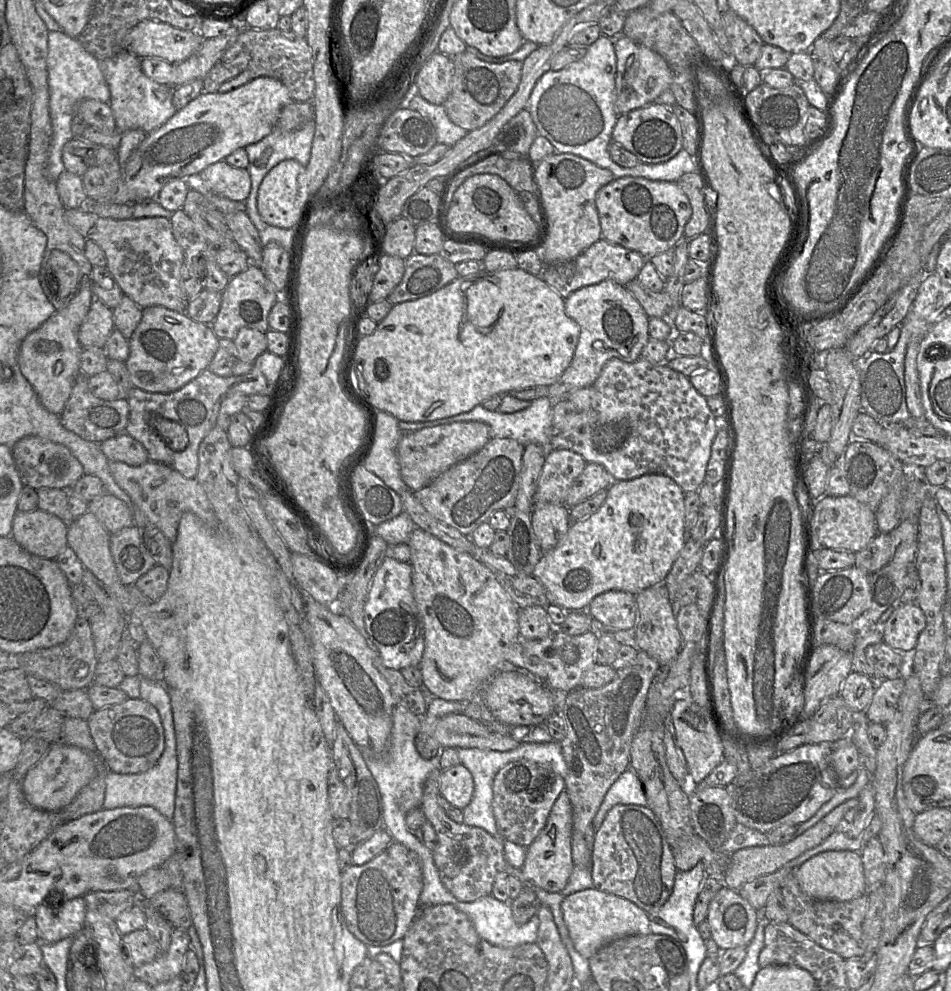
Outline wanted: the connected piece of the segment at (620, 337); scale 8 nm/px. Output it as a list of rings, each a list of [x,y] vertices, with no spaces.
[[[605,280],[580,288],[565,298],[565,312],[580,327],[573,359],[561,377],[548,387],[553,402],[567,398],[575,390],[591,387],[599,377],[604,364],[617,358],[633,363],[650,339],[649,316],[634,296],[622,285]]]

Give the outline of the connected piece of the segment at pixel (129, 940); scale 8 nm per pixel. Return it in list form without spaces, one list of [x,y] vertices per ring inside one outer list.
[[[146,928],[123,935],[122,948],[134,967],[149,963],[160,955],[158,942]]]

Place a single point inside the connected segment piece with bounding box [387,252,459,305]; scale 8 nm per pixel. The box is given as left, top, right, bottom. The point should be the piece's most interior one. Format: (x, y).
(424, 274)

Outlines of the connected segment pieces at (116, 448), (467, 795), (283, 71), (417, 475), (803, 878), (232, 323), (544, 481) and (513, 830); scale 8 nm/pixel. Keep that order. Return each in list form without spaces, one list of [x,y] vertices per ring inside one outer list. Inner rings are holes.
[[[126,432],[101,442],[100,448],[110,461],[130,466],[140,466],[150,460],[144,446]]]
[[[461,763],[440,775],[440,794],[455,808],[463,810],[470,804],[474,793],[474,780],[470,771]]]
[[[247,28],[239,34],[236,41],[225,51],[220,62],[231,61],[241,52],[250,54],[248,66],[239,75],[222,83],[218,88],[219,93],[229,92],[257,77],[267,76],[284,84],[295,102],[312,101],[315,90],[312,52],[305,37],[300,37],[291,30]]]
[[[478,421],[453,422],[404,432],[397,446],[401,478],[409,490],[420,490],[451,466],[479,451],[490,439],[489,426]]]
[[[826,851],[819,853],[795,870],[803,892],[819,900],[848,901],[866,893],[861,856],[854,851]]]
[[[250,263],[244,271],[230,278],[222,292],[220,309],[211,327],[219,339],[234,340],[241,328],[252,328],[266,333],[270,329],[268,315],[279,299],[278,291],[259,265]]]
[[[552,450],[546,456],[538,486],[535,503],[563,503],[574,480],[582,473],[587,462],[571,450]]]
[[[528,760],[510,762],[495,776],[493,811],[501,838],[527,848],[544,828],[552,806],[565,790],[565,779],[549,765]]]

